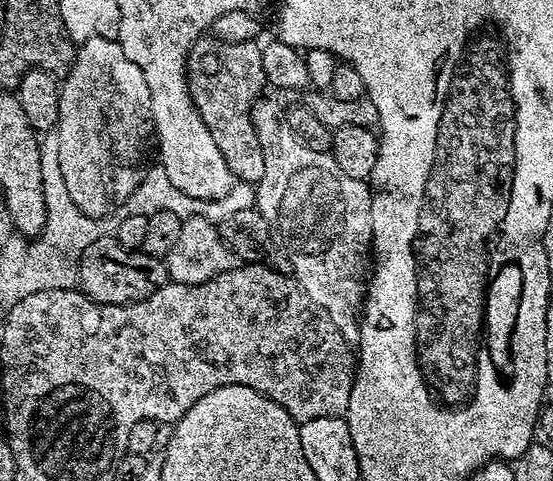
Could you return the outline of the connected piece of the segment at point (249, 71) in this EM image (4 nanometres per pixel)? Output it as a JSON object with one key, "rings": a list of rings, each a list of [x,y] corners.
{"rings":[[[256,41],[244,42],[243,44],[222,45],[221,67],[213,70],[210,74],[189,74],[189,95],[207,128],[211,132],[211,140],[223,152],[223,160],[227,162],[227,168],[231,168],[234,179],[237,182],[255,184],[263,176],[263,148],[259,148],[259,140],[255,136],[255,128],[251,124],[251,108],[258,98],[266,93],[267,83],[263,72],[261,60],[262,47]]]}

